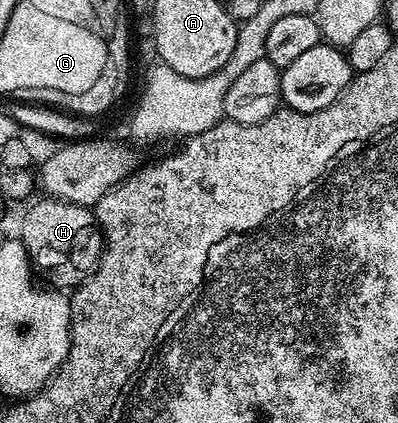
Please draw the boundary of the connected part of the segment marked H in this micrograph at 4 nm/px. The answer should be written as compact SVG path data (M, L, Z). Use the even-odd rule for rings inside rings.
M51 197L41 198L37 198L31 204L33 207L25 213L24 220L20 223L18 238L24 244L35 270L44 274L43 282L56 289L68 289L81 278L80 266L83 263L88 263L91 259L92 262L99 260L104 249L100 225L96 222L91 207Z

